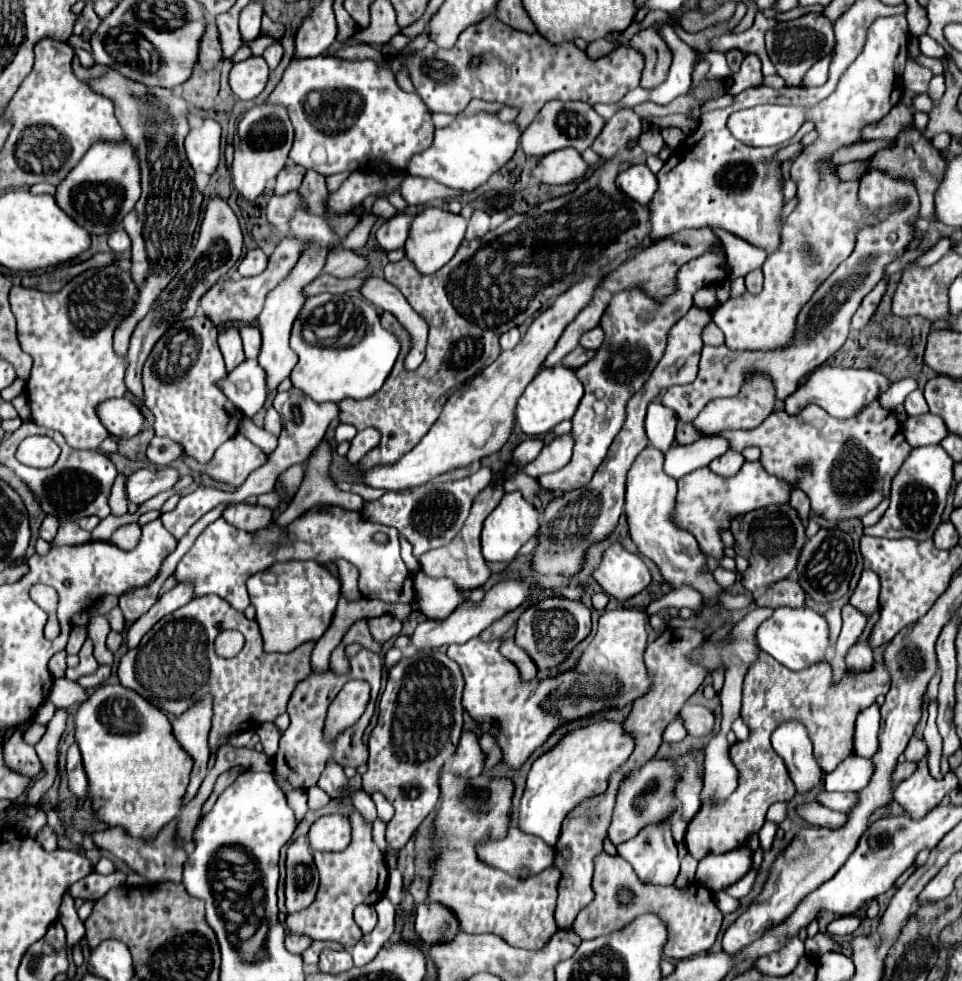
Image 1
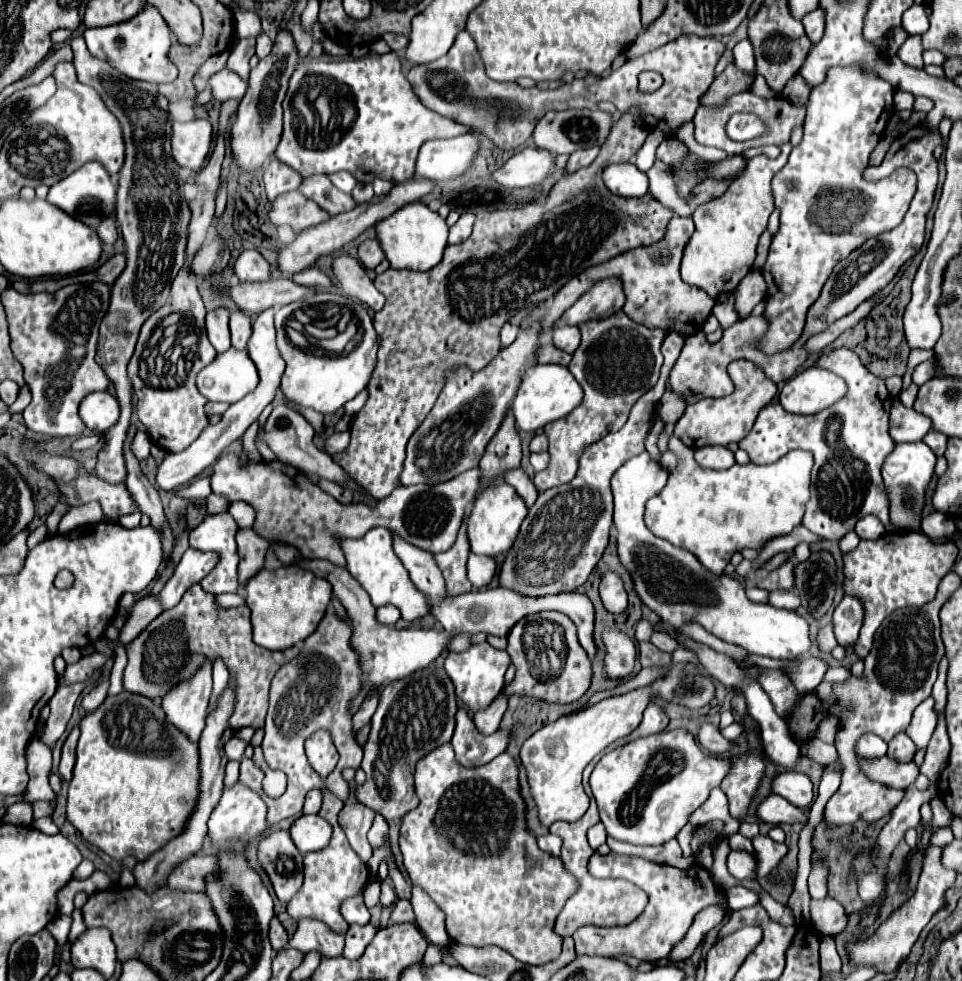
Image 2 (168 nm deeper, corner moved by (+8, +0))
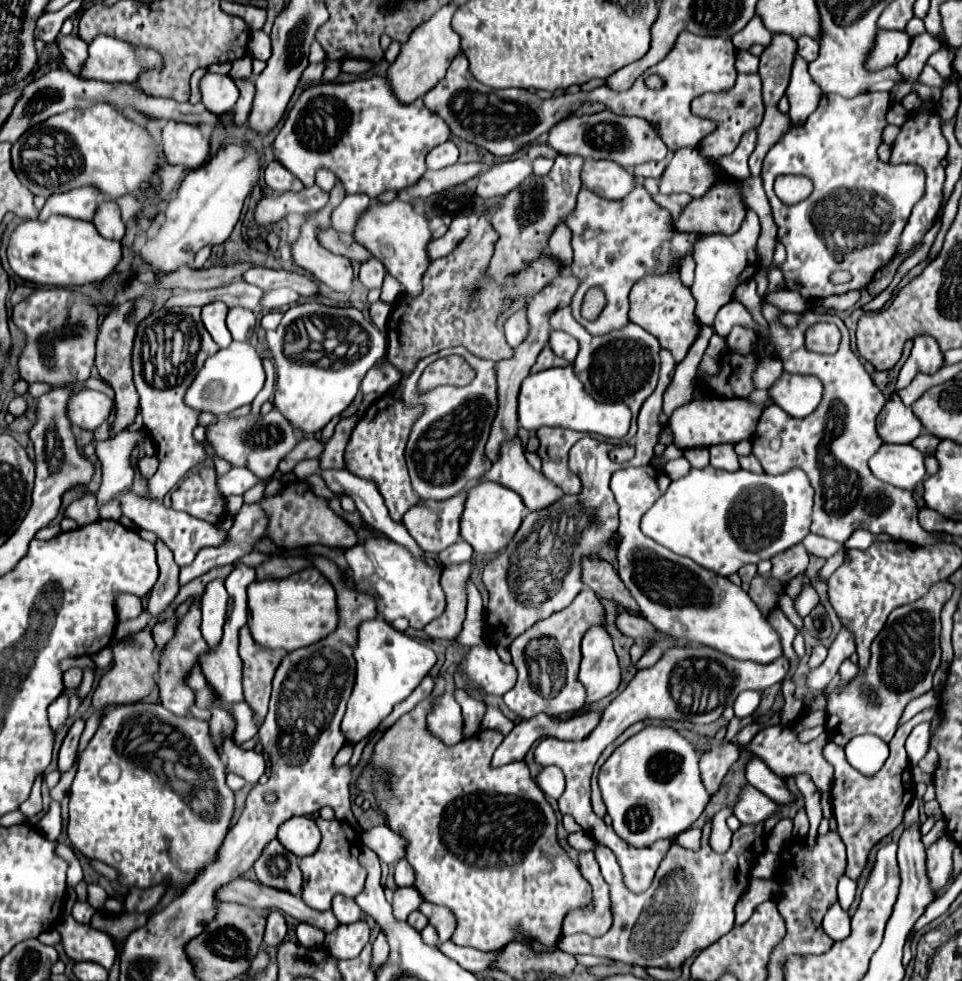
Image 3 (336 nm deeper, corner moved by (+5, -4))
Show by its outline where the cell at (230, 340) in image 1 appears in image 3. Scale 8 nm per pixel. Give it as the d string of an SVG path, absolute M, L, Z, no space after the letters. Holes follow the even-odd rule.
M213 302L201 308L201 320L211 338L219 344L219 348L227 348L231 344L231 332L225 326L227 310L229 308L223 302Z

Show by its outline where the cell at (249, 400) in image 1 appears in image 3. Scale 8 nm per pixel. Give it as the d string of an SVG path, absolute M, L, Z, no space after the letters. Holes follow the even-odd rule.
M231 342L227 348L221 348L217 354L205 360L203 368L185 392L185 404L199 412L211 412L221 418L243 404L251 404L263 388L263 382L265 370L259 352L249 342Z

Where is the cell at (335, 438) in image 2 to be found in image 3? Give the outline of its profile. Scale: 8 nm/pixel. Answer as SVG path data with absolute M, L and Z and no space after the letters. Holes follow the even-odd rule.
M309 436L309 438L301 438L297 442L297 446L279 462L279 470L281 474L287 474L287 472L293 472L295 464L305 460L305 458L319 458L323 452L323 446L319 444L317 438Z

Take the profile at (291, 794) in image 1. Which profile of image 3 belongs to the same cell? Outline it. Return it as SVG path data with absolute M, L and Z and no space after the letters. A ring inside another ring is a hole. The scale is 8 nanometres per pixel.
M271 840L263 848L261 856L253 864L253 870L261 884L301 896L303 876L299 870L299 858L285 850L279 840Z

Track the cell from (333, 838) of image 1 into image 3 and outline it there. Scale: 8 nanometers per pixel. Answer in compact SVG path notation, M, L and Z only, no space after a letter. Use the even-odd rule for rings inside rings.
M297 816L291 820L285 820L285 824L277 830L277 840L295 856L307 856L313 854L319 848L321 832L315 824L315 820L307 816Z

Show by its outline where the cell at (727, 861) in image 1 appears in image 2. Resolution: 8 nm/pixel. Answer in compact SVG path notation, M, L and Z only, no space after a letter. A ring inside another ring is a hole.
M730 850L726 858L726 866L728 866L728 872L738 880L752 880L756 872L754 854L748 854L744 850Z

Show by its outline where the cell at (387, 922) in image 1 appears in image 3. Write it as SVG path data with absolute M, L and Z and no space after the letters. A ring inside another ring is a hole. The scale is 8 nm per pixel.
M359 920L359 922L353 922L353 924L337 926L335 932L329 932L325 936L323 946L335 958L349 960L349 958L359 956L359 952L363 950L363 946L369 942L369 934L371 934L371 930L369 930L367 922Z

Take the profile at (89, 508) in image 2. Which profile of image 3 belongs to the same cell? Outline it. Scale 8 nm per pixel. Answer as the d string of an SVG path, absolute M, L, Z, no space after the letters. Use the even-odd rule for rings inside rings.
M123 430L115 438L93 440L95 454L103 464L103 484L97 494L97 504L103 504L123 492L133 482L133 468L129 464L129 456L133 448L141 444L141 432Z

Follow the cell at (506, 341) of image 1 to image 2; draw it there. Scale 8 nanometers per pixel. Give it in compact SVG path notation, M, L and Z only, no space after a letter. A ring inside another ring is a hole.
M504 324L502 332L500 332L500 340L502 340L502 346L510 346L510 344L516 340L518 332L520 332L520 328L518 328L518 326L514 326L514 324Z

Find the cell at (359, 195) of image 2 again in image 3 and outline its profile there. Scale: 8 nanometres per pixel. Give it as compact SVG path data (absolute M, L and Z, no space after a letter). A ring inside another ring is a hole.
M347 194L345 200L335 208L331 216L331 226L337 232L353 232L359 216L369 208L371 200L363 194Z

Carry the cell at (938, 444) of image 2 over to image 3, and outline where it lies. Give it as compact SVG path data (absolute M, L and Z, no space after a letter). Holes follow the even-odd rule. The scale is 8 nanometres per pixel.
M921 432L921 434L911 442L911 446L915 446L917 450L921 450L923 454L935 454L935 448L937 448L939 442L941 442L941 440L939 440L937 436L931 436L929 432Z

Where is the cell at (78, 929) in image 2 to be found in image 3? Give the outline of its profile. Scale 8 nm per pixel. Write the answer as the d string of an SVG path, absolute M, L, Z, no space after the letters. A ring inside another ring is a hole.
M75 902L73 906L73 918L79 922L89 922L97 910L89 902Z

